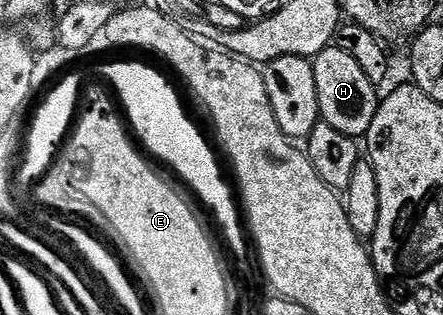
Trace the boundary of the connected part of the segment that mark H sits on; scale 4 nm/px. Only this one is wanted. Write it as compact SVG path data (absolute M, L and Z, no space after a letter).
M332 46L321 50L321 54L314 56L313 63L322 123L333 126L333 130L341 130L341 134L352 138L366 137L379 109L380 96L376 92L376 85L365 78L365 70L357 66L351 55L345 54L345 50L340 48Z

